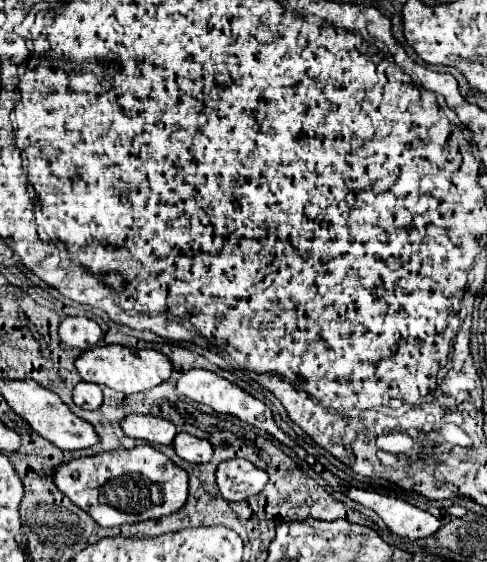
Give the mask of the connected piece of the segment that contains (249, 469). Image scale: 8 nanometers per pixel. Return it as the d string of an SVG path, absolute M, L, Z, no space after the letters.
M242 458L224 460L216 470L216 484L228 502L240 502L258 494L266 482L268 474Z

